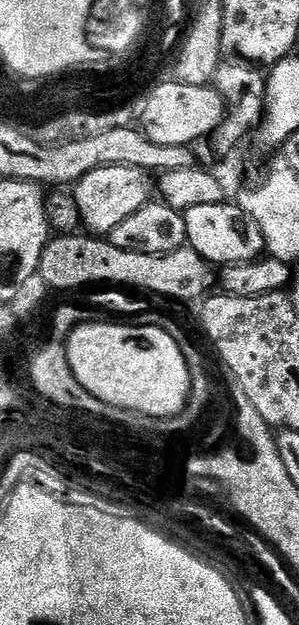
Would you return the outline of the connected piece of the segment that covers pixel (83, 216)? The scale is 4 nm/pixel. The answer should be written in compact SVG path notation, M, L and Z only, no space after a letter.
M99 166L94 172L86 172L74 183L76 213L83 225L88 226L87 233L92 236L106 236L126 216L134 216L153 197L154 186L148 183L149 171L139 170L133 166Z

